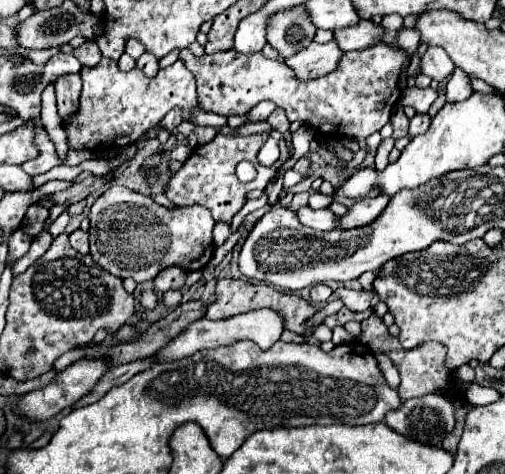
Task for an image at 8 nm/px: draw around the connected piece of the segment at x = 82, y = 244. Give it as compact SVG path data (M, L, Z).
M74 230L70 234L70 244L74 246L74 250L78 250L80 254L88 254L88 232L84 230Z

